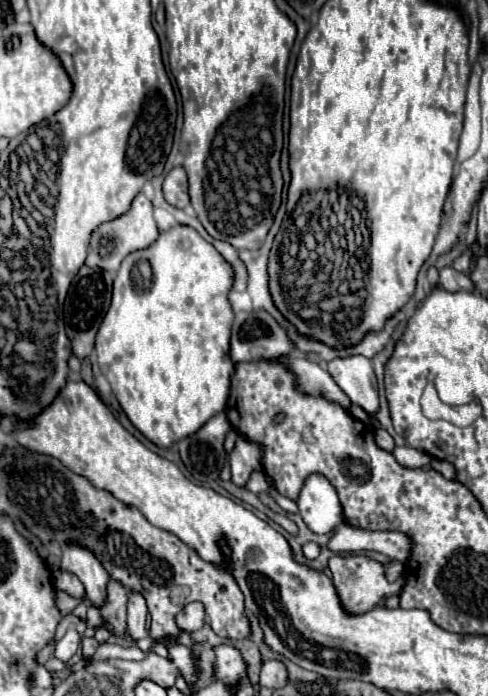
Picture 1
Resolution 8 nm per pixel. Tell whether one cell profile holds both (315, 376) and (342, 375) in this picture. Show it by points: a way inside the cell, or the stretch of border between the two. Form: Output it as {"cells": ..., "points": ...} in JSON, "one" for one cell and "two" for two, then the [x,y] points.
{"cells":"two","points":[[324,366],[328,374],[333,378],[333,381],[335,381],[336,386],[343,390],[343,393],[347,395],[352,404]]}

